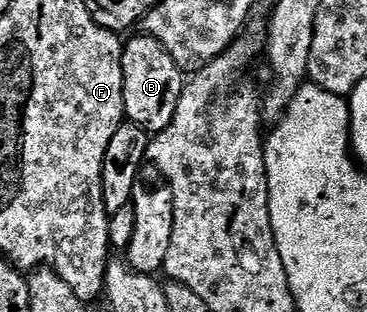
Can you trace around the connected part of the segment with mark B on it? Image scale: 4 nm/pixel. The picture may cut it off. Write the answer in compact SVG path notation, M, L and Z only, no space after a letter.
M137 36L122 47L126 118L156 135L172 124L184 85L184 72L155 38Z

